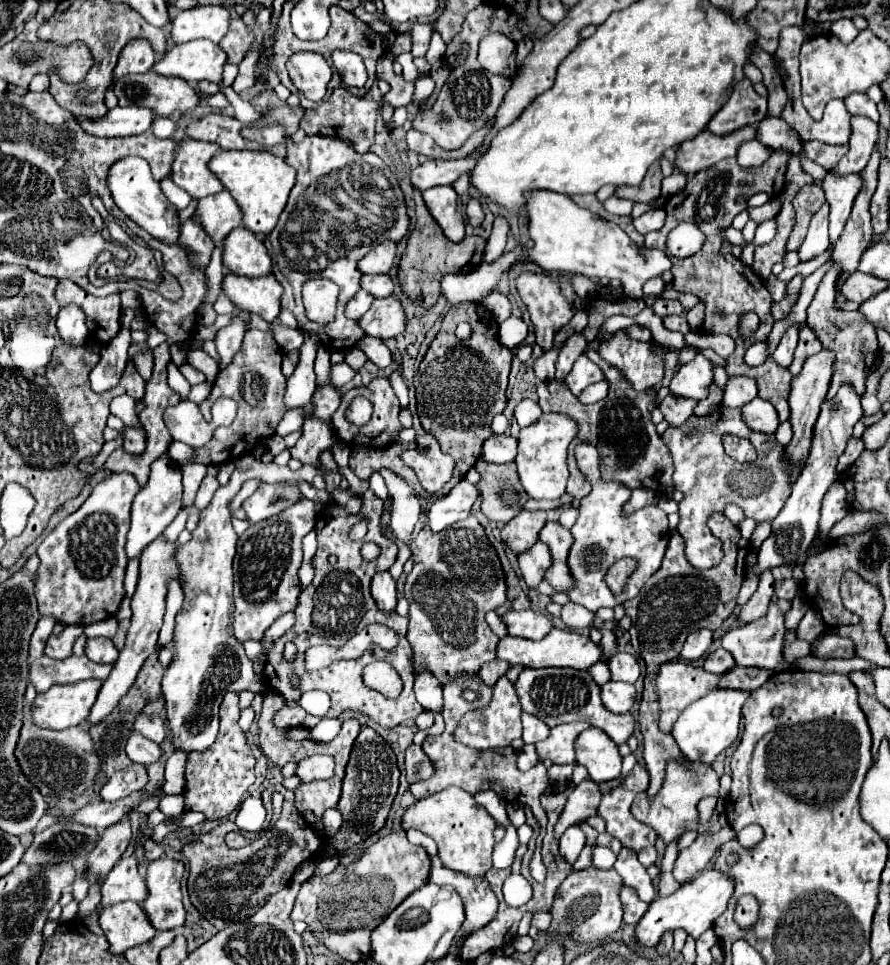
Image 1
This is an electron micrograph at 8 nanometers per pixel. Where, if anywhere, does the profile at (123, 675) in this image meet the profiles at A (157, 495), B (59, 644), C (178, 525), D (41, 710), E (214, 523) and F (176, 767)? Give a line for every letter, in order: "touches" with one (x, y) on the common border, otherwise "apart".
A: touches (147, 545)
B: apart
C: touches (167, 539)
D: touches (93, 703)
E: touches (175, 561)
F: apart

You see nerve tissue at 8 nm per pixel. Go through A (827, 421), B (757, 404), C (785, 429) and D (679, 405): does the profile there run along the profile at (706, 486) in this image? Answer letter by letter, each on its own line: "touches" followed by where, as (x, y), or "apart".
A: touches (786, 501)
B: touches (753, 429)
C: touches (778, 441)
D: touches (683, 423)

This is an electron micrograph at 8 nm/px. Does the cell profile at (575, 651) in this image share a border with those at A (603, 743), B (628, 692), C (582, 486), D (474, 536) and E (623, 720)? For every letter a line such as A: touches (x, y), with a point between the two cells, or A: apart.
A: apart
B: apart
C: apart
D: touches (496, 647)
E: touches (556, 666)

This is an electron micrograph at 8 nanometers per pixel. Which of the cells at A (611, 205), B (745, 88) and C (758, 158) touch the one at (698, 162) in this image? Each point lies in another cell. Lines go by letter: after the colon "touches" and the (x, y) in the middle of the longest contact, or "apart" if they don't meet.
A: apart
B: touches (730, 132)
C: touches (741, 144)

